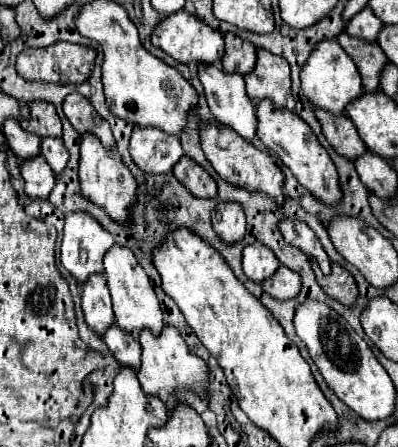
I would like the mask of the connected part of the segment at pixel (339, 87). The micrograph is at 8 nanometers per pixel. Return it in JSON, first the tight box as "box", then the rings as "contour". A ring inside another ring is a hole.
{"box":[301,42,363,116],"contour":[[[321,42],[321,46],[315,46],[311,58],[301,70],[301,90],[313,108],[321,108],[335,116],[345,116],[345,108],[363,96],[363,82],[355,62],[337,42]]]}

